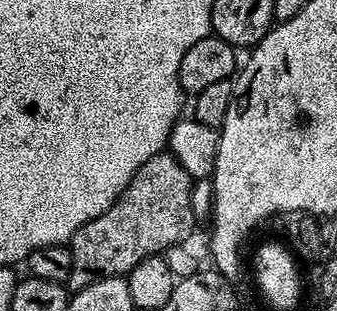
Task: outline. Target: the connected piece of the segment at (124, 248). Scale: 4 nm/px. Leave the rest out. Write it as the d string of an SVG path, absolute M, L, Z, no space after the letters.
M169 153L149 157L149 161L145 161L145 165L137 169L137 173L133 173L133 181L129 181L117 201L113 201L113 205L109 205L109 209L105 209L101 217L93 217L93 221L81 225L81 229L77 229L77 233L72 237L69 246L75 270L71 273L70 286L78 289L104 275L125 277L141 261L154 255L162 256L164 251L178 243L186 244L197 223L191 200L192 182L191 175L185 173L185 169L181 169L179 162Z

